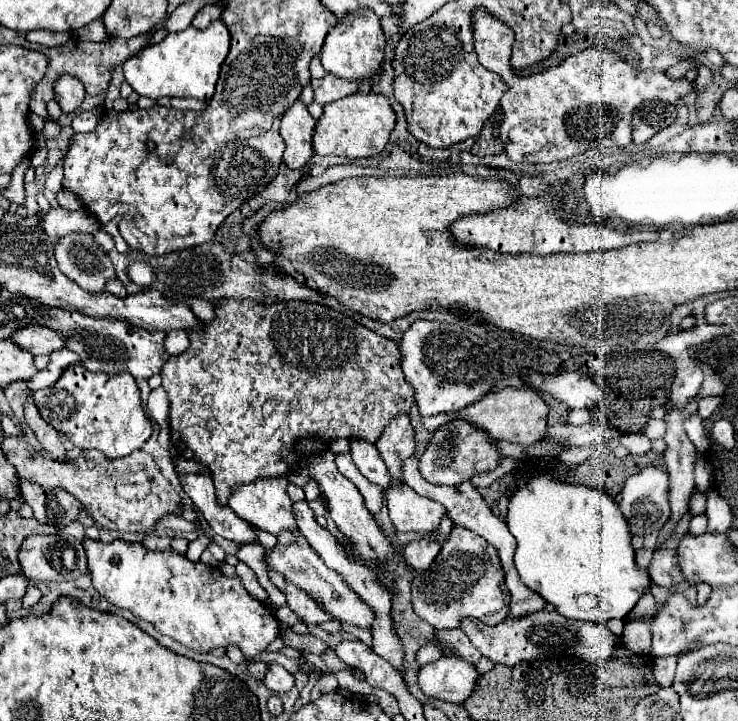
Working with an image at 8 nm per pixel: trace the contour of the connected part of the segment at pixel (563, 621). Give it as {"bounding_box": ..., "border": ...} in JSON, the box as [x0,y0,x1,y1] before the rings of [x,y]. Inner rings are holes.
{"bounding_box":[460,611,616,665],"border":[[[538,611],[532,615],[526,615],[522,619],[506,619],[504,623],[496,627],[488,627],[478,619],[466,617],[460,623],[460,629],[468,635],[472,645],[494,665],[516,665],[520,661],[534,661],[534,659],[548,659],[556,655],[576,655],[594,663],[602,663],[610,657],[616,637],[610,633],[606,625],[598,625],[592,621],[580,621],[580,619],[568,619],[558,613],[550,611]]]}

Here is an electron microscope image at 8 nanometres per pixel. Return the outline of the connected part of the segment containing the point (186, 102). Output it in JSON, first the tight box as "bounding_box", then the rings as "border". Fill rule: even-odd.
{"bounding_box":[158,99,206,111],"border":[[[158,99],[158,103],[162,107],[174,107],[174,109],[194,109],[194,111],[202,111],[206,107],[204,101],[196,101],[196,99]]]}

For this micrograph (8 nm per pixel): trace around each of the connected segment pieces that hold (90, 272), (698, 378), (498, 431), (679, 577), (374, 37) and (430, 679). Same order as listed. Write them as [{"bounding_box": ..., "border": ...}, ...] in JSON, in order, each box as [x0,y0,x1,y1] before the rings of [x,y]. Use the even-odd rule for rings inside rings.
[{"bounding_box":[54,235,114,291],"border":[[[66,235],[54,249],[60,271],[78,283],[84,291],[102,291],[114,267],[108,255],[94,243],[92,235]]]},{"bounding_box":[651,361,704,419],"border":[[[690,361],[690,363],[678,365],[678,369],[676,369],[676,379],[674,379],[674,383],[672,383],[672,391],[670,391],[668,401],[653,410],[651,418],[664,419],[665,416],[668,415],[668,411],[686,407],[686,403],[688,403],[690,399],[694,399],[694,395],[698,393],[700,385],[702,385],[702,379],[704,379],[704,371],[702,371],[702,365],[700,365],[700,363]]]},{"bounding_box":[422,387,548,445],"border":[[[502,387],[498,391],[490,391],[486,393],[480,401],[460,409],[458,413],[450,413],[450,415],[434,415],[434,417],[422,417],[422,425],[432,433],[436,431],[440,425],[448,423],[450,419],[462,417],[470,423],[474,423],[476,427],[484,429],[492,439],[506,439],[518,445],[534,445],[536,441],[542,441],[546,437],[546,415],[548,415],[548,407],[542,401],[540,393],[528,387]]]},{"bounding_box":[650,513,690,589],"border":[[[686,513],[684,519],[680,521],[680,527],[676,527],[676,535],[666,543],[666,547],[654,553],[654,559],[650,565],[650,579],[662,589],[676,589],[684,581],[684,575],[676,563],[674,547],[676,547],[676,541],[682,539],[682,535],[688,531],[688,521],[690,521],[690,515]]]},{"bounding_box":[320,11,386,81],"border":[[[356,11],[356,15],[346,15],[344,19],[338,21],[338,25],[328,33],[328,39],[322,47],[320,59],[326,69],[326,73],[336,75],[346,81],[374,81],[384,73],[384,49],[386,49],[386,39],[380,29],[380,21],[372,11]]]},{"bounding_box":[418,657,478,705],"border":[[[440,657],[418,671],[418,687],[426,697],[460,705],[468,699],[478,677],[472,663]]]}]

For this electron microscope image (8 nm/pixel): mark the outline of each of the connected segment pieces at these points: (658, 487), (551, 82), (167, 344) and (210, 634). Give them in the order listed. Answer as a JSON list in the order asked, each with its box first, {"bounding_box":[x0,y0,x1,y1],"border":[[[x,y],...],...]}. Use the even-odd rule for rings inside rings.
[{"bounding_box":[620,467,670,535],"border":[[[646,467],[640,473],[632,475],[622,489],[620,495],[620,511],[624,513],[630,533],[632,535],[650,535],[654,531],[660,531],[664,527],[664,523],[668,521],[670,515],[670,505],[668,505],[668,473],[654,469],[654,467]]]},{"bounding_box":[472,7,695,165],"border":[[[476,7],[472,11],[472,33],[478,61],[496,71],[508,85],[502,97],[504,121],[500,125],[500,139],[506,155],[516,163],[540,165],[572,159],[592,147],[628,147],[632,143],[632,113],[642,101],[666,99],[674,103],[690,93],[695,83],[668,79],[662,71],[636,71],[608,49],[586,49],[546,71],[520,75],[510,65],[514,31],[506,23],[484,7]]]},{"bounding_box":[164,329,188,355],"border":[[[172,329],[168,331],[166,339],[164,339],[164,349],[168,355],[180,355],[188,349],[188,333]]]},{"bounding_box":[84,539,280,661],"border":[[[86,539],[84,547],[92,585],[102,597],[116,607],[130,609],[136,617],[152,623],[156,631],[192,651],[208,653],[214,647],[238,645],[250,661],[280,637],[276,615],[262,601],[250,597],[240,577],[226,577],[218,567],[194,563],[174,549],[150,551],[144,543],[124,539],[112,543]]]}]

